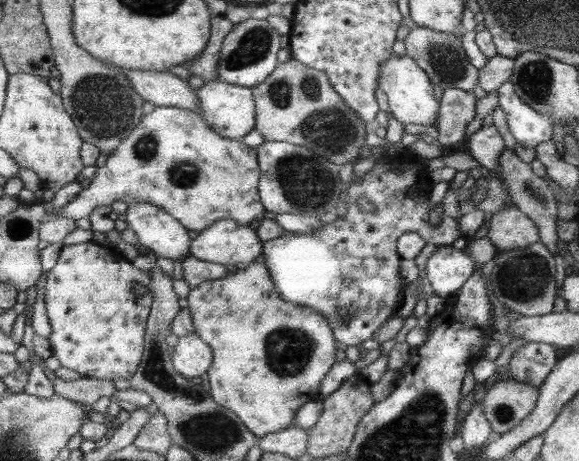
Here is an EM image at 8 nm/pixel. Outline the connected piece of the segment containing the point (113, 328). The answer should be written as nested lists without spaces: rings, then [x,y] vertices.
[[[95,241],[77,245],[64,245],[57,263],[46,273],[47,284],[44,302],[49,323],[52,327],[51,344],[53,356],[59,359],[61,367],[71,369],[87,378],[114,382],[129,380],[140,365],[144,351],[144,337],[148,315],[153,303],[152,292],[140,296],[133,294],[134,283],[148,285],[151,276],[125,259],[116,248],[105,247]]]

